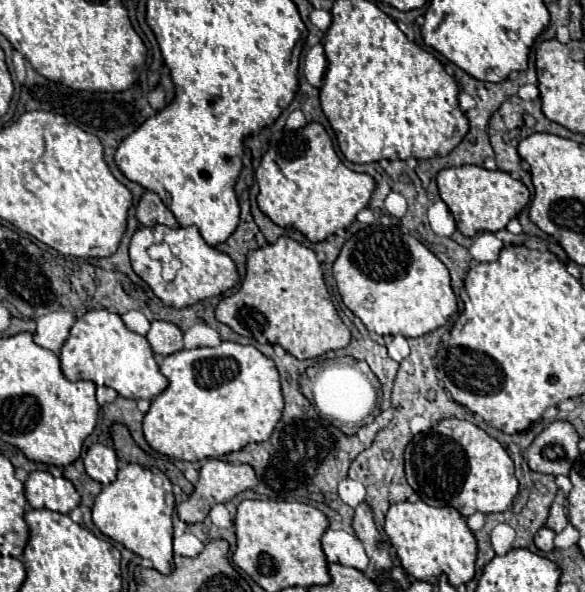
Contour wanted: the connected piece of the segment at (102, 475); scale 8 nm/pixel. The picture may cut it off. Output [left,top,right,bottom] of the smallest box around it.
[84,444,118,486]

